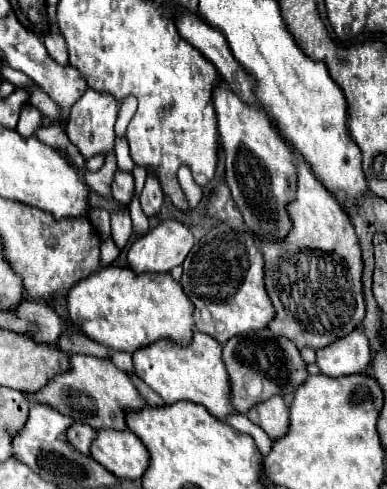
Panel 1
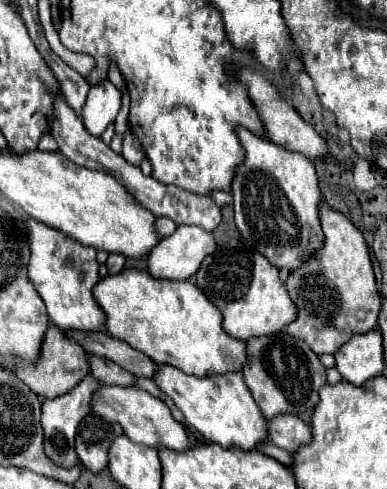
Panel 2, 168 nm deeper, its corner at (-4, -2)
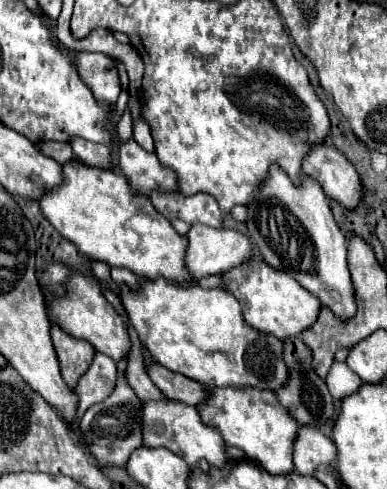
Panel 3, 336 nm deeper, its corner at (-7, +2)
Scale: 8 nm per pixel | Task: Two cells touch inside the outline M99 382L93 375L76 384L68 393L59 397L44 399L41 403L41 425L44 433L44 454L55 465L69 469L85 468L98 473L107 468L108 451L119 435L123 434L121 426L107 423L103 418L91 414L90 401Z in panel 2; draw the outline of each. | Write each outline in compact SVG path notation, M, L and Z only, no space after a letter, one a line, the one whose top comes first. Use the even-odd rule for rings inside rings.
M93 375L88 376L76 384L68 393L59 397L44 399L41 403L41 425L44 433L44 454L53 461L55 465L69 469L72 467L83 468L80 458L76 454L75 434L78 432L79 423L89 414L90 401L94 392L96 392L99 382Z
M95 414L83 419L75 434L76 454L83 468L93 473L107 468L110 445L121 434L121 426L107 423Z

